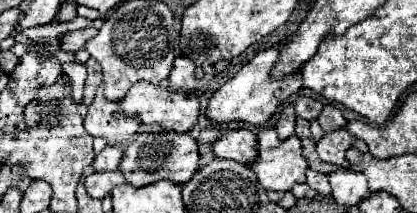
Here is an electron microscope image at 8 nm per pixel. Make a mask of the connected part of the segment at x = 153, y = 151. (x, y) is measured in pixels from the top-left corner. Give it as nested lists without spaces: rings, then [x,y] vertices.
[[[157,131],[157,133],[137,133],[137,137],[129,143],[125,157],[121,161],[121,171],[125,173],[127,183],[131,185],[147,185],[161,179],[173,179],[175,183],[185,183],[199,169],[199,149],[197,141],[189,133],[177,131]]]

